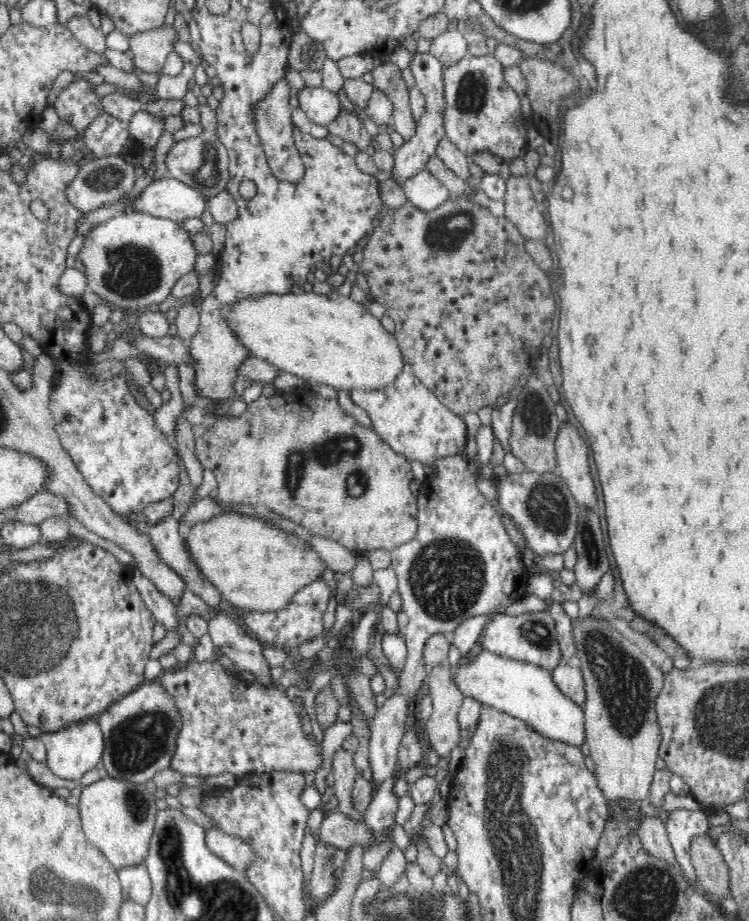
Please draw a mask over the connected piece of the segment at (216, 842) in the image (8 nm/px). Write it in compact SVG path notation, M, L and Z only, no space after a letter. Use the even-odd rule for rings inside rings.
M218 828L206 829L204 835L208 849L234 869L244 871L255 862L253 849L238 836L224 833Z

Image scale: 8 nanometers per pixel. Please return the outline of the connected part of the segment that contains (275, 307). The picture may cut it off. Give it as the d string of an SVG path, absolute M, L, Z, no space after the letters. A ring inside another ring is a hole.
M337 291L326 295L304 292L303 294L265 295L245 299L224 308L226 320L240 343L251 356L270 362L285 373L292 373L305 381L331 386L342 391L374 390L394 382L402 372L404 360L395 335L386 331L380 319L372 315L367 306L352 298L340 296Z

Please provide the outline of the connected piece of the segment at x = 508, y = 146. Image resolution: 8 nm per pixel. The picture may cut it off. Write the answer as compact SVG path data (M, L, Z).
M469 52L456 64L443 70L444 101L446 101L442 112L444 131L446 137L466 156L471 156L475 152L488 152L509 163L514 158L524 158L528 151L526 126L520 111L520 96L505 81L503 72L504 66L494 54L473 56Z

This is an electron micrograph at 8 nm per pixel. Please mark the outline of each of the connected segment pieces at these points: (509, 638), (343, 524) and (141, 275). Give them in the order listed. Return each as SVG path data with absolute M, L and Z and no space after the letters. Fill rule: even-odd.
M532 611L518 616L500 612L490 617L479 640L482 648L498 656L535 664L550 671L562 662L555 622L549 611Z
M277 390L276 394L265 397L261 395L258 399L248 404L246 411L238 417L226 418L219 416L214 418L204 432L195 437L195 453L198 462L203 468L214 472L217 480L217 498L220 502L227 504L253 504L259 509L274 511L284 519L292 520L304 527L304 530L313 535L332 539L349 548L351 551L386 549L392 551L416 536L418 523L417 497L410 491L410 482L414 480L410 461L396 452L389 444L386 444L371 428L363 427L353 416L348 416L339 406L336 399L327 399L320 396L310 396L310 392L294 392Z
M124 212L123 214L106 220L106 222L98 225L90 233L88 233L86 240L84 240L84 246L82 246L79 254L75 256L75 268L78 269L81 274L84 274L89 291L102 297L102 299L105 301L108 301L110 306L117 307L122 310L132 309L132 311L136 311L138 309L139 311L145 311L152 304L160 305L162 302L164 302L172 294L172 287L174 284L176 284L176 282L178 282L182 276L186 276L186 274L194 272L198 254L196 249L194 249L194 244L191 240L192 236L190 236L190 234L188 234L188 232L182 227L183 226L180 225L180 223L174 222L173 220L167 218L158 218L150 214Z

